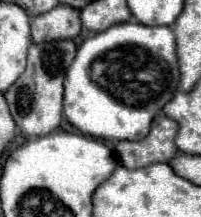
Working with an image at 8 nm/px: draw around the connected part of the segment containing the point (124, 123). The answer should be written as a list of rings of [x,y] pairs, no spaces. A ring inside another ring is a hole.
[[[122,22],[86,38],[64,78],[64,117],[80,132],[102,140],[142,140],[154,116],[178,90],[178,62],[170,26]]]

